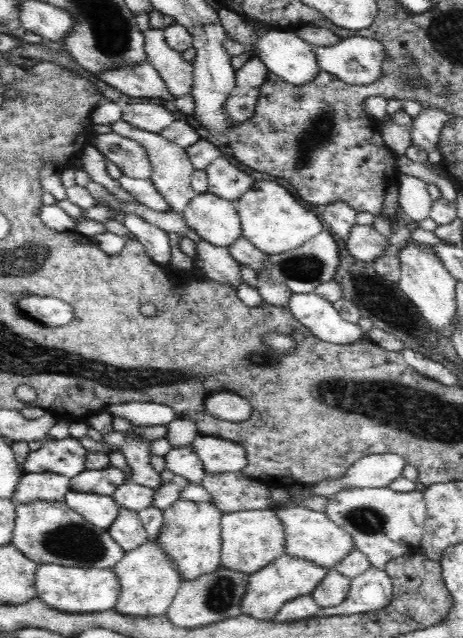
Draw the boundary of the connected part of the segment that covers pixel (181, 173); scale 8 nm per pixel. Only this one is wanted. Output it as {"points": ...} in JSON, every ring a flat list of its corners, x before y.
{"points":[[122,119,111,123,110,127,113,133,128,137,128,139,134,139,146,149,153,166,151,181,154,183,159,193,164,197,171,211,178,214,183,213,190,201,197,195,191,186,191,177,195,170,194,165,190,162,190,155,188,155,187,149,178,146,176,143,168,142,166,137,132,127]]}

